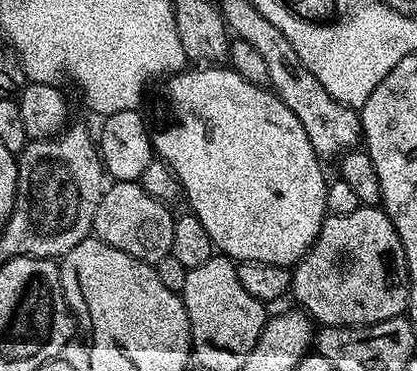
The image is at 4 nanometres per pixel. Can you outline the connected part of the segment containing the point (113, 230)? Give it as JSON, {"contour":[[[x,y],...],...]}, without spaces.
{"contour":[[[114,181],[103,190],[102,200],[96,205],[92,231],[100,241],[112,245],[112,249],[120,249],[140,261],[156,265],[170,254],[174,221],[170,208],[149,195],[141,182]]]}

